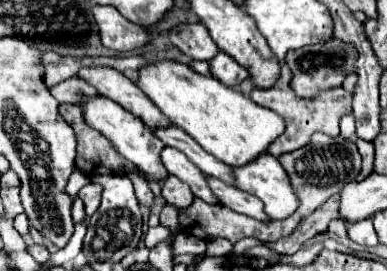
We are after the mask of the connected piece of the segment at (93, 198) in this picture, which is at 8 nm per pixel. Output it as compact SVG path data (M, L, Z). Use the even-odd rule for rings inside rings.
M89 182L87 186L83 186L79 192L77 192L77 198L83 200L85 204L85 214L87 218L97 210L97 206L101 204L101 186L95 184L95 182Z

